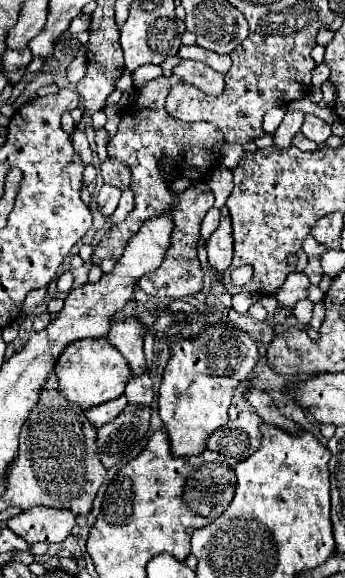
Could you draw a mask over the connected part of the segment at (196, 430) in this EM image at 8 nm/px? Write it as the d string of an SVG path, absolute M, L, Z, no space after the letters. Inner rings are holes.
M226 321L202 327L194 339L170 345L170 359L164 367L158 391L158 413L170 435L174 457L200 455L206 449L204 441L228 421L234 389L240 381L248 379L256 361L258 347L254 337Z

